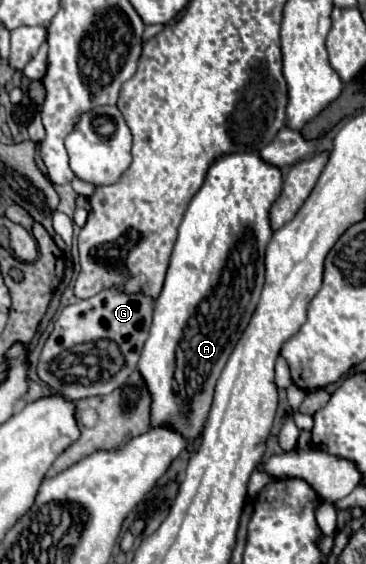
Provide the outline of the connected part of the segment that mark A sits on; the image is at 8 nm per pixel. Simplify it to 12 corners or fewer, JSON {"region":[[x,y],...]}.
{"region":[[214,161],[138,371],[150,427],[202,435],[260,299],[280,169]]}

